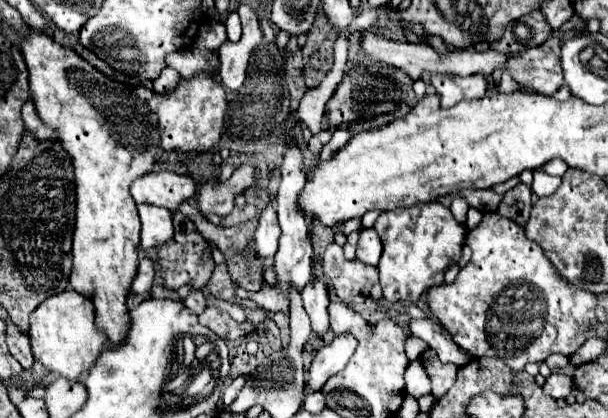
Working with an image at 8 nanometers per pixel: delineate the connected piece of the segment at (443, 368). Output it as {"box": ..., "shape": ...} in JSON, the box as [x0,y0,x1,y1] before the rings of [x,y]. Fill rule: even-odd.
{"box":[420,350,458,398],"shape":[[[426,350],[422,356],[420,356],[420,362],[424,364],[430,380],[432,380],[432,396],[434,398],[440,398],[444,396],[452,382],[456,380],[456,372],[458,372],[458,366],[456,364],[444,364],[440,362],[438,354],[434,350]]]}

